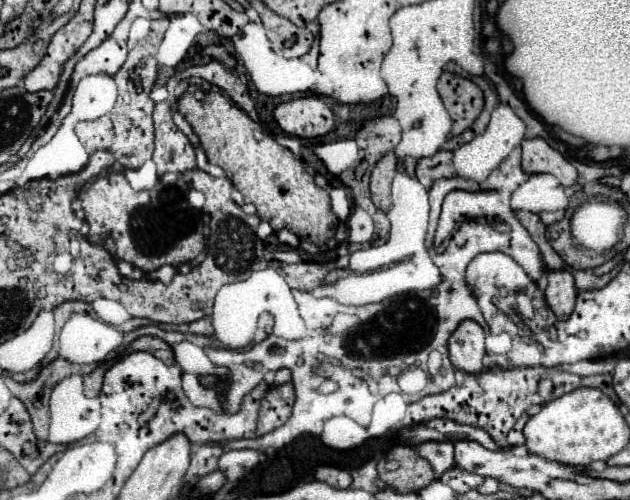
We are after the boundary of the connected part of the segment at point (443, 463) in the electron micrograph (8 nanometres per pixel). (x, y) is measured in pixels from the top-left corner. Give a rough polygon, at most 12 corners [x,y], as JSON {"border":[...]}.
{"border":[[428,441],[418,453],[430,461],[436,477],[454,467],[450,441]]}

